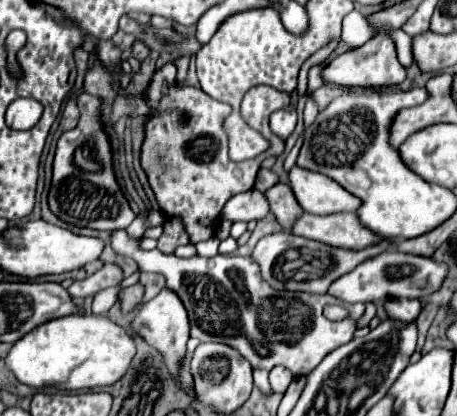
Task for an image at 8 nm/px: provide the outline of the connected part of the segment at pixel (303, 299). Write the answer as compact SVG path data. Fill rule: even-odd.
M116 230L112 234L112 248L116 254L132 258L140 270L160 272L166 276L166 286L180 296L180 300L184 302L184 306L188 310L190 328L192 328L194 338L198 338L200 342L222 342L222 344L236 348L252 364L252 368L272 370L274 366L282 364L296 378L308 376L324 360L326 354L330 354L334 348L338 348L354 338L354 332L358 328L356 326L358 318L362 318L362 314L364 314L364 304L346 304L344 308L348 310L348 318L330 322L322 314L322 310L326 304L340 304L338 298L332 298L328 294L278 292L260 278L258 266L250 258L218 254L214 258L202 258L202 256L182 258L182 262L180 262L180 258L174 254L164 254L160 250L142 250L140 242L142 242L142 238L130 238L126 230Z

